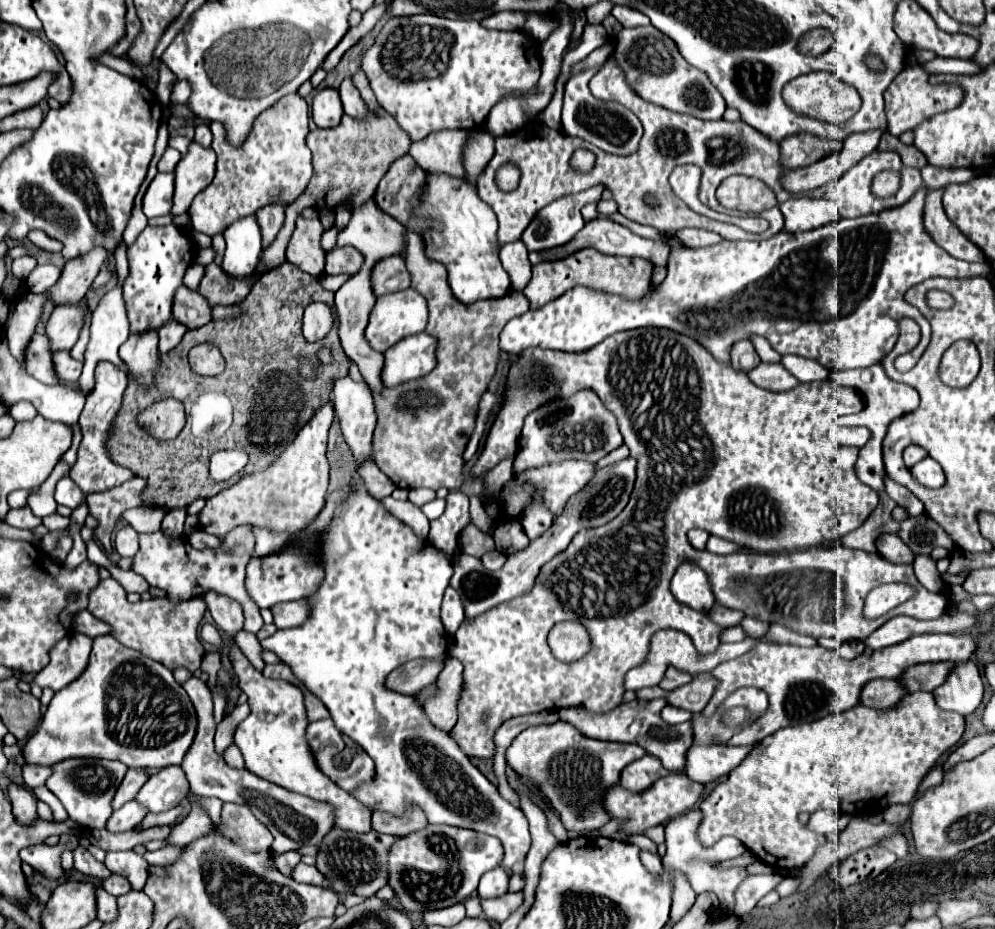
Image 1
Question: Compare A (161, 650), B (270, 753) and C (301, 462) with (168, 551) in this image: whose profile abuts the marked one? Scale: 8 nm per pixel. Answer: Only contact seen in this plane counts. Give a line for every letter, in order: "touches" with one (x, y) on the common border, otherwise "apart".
A: touches (183, 600)
B: touches (231, 599)
C: touches (233, 529)

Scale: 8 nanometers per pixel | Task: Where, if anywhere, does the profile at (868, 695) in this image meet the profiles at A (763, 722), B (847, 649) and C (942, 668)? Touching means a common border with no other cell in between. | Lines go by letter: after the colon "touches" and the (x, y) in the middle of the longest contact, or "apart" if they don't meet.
A: touches (870, 681)
B: apart
C: touches (902, 685)

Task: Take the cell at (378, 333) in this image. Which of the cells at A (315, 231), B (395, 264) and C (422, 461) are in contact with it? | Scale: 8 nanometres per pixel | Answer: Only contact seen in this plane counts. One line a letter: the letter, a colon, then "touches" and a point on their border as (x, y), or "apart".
A: apart
B: touches (392, 292)
C: touches (425, 301)

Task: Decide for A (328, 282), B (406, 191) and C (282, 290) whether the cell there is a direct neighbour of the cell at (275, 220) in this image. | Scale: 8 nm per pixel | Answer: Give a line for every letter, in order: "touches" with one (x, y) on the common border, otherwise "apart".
A: apart
B: apart
C: apart

